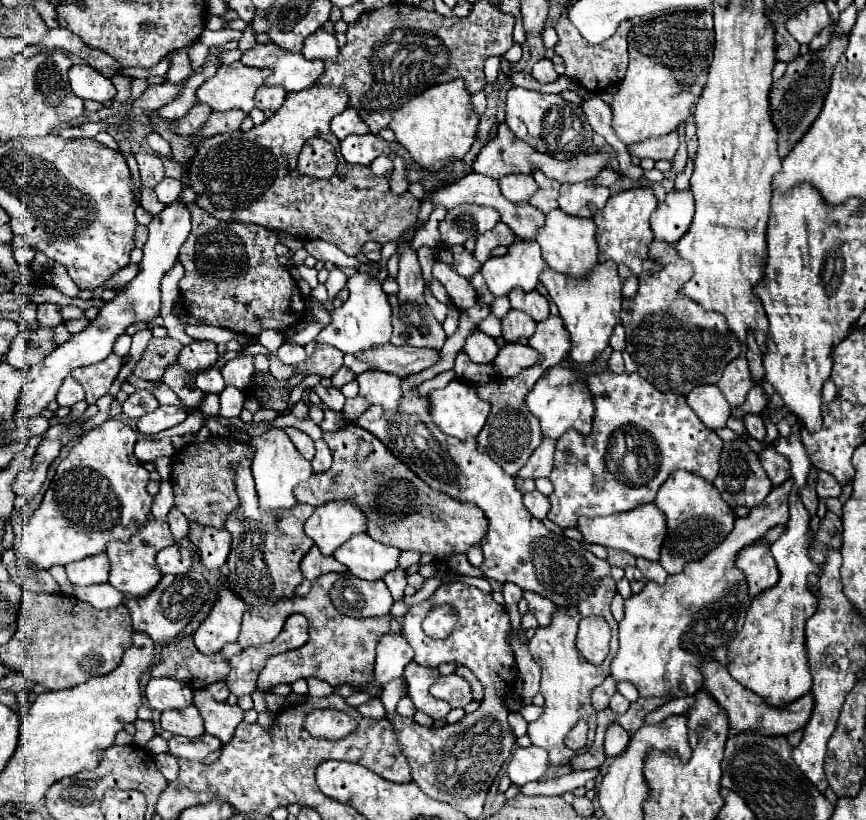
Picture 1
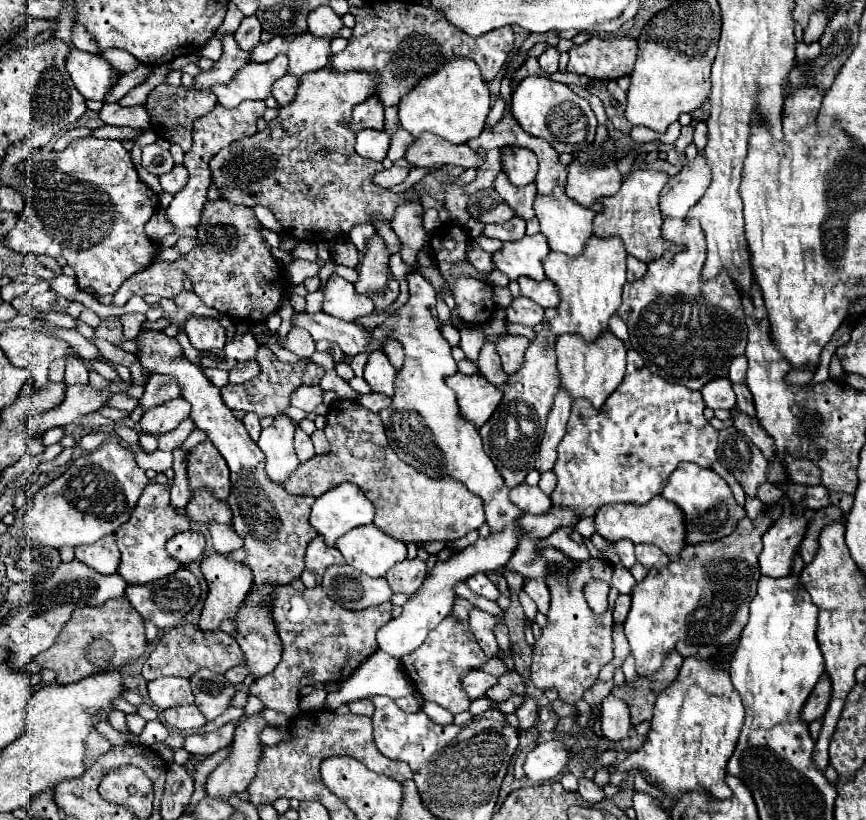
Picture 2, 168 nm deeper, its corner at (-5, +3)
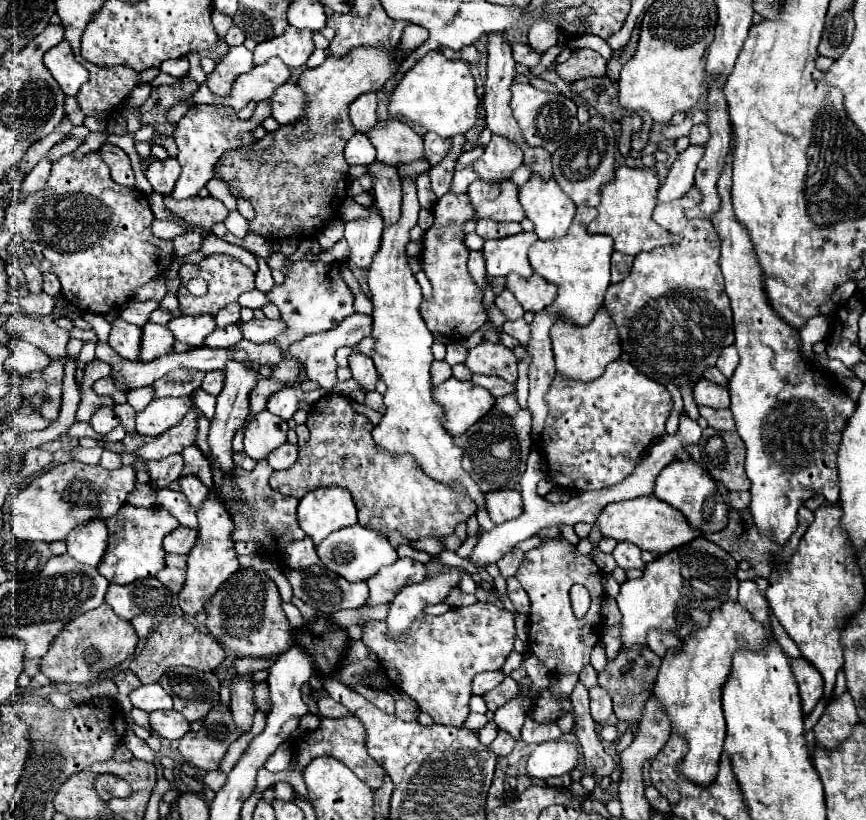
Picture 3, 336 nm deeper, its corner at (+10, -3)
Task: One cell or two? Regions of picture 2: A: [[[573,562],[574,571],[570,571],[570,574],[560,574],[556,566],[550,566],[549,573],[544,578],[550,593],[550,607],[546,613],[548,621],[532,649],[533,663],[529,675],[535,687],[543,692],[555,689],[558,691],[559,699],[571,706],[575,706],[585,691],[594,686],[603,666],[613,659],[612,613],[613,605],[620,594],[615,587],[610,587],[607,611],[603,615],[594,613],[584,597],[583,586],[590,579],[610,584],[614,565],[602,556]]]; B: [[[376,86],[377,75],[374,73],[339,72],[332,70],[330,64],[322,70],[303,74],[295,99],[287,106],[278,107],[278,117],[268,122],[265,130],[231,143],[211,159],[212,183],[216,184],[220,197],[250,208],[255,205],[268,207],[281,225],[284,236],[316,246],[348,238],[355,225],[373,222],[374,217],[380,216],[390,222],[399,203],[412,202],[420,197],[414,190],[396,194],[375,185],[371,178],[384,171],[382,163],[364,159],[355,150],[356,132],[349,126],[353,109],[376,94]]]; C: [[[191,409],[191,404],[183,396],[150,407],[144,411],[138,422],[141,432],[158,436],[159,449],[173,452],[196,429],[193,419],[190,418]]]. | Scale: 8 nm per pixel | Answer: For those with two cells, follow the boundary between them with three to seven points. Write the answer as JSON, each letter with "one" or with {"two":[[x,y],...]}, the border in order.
{"A":"one","B":"one","C":{"two":[[189,418],[184,418],[174,428],[157,435]]}}

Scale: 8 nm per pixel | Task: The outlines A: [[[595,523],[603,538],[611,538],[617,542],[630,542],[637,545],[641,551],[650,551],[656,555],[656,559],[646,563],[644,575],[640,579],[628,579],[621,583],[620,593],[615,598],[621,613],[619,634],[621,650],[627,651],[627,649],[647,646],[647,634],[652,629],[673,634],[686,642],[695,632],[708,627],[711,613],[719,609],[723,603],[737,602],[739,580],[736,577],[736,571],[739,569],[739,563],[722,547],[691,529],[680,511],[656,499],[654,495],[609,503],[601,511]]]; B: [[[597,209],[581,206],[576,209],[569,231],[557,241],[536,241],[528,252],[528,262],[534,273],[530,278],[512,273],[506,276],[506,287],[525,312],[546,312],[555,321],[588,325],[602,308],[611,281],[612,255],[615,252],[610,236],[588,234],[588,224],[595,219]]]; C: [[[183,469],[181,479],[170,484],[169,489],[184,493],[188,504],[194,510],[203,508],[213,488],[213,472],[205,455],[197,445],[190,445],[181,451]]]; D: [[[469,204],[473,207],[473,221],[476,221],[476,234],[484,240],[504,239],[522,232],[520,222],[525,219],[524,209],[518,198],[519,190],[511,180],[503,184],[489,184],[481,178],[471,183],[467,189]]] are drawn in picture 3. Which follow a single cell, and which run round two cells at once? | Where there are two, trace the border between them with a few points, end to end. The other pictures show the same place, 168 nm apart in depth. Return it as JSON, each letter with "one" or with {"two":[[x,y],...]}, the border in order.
{"A":{"two":[[699,536],[677,547],[656,558]]},"B":{"two":[[534,273],[538,273],[556,288],[555,297],[542,310]]},"C":{"two":[[181,476],[185,474],[195,475],[209,489]]},"D":{"two":[[477,222],[480,219],[491,219],[500,222],[516,221],[519,223]]}}

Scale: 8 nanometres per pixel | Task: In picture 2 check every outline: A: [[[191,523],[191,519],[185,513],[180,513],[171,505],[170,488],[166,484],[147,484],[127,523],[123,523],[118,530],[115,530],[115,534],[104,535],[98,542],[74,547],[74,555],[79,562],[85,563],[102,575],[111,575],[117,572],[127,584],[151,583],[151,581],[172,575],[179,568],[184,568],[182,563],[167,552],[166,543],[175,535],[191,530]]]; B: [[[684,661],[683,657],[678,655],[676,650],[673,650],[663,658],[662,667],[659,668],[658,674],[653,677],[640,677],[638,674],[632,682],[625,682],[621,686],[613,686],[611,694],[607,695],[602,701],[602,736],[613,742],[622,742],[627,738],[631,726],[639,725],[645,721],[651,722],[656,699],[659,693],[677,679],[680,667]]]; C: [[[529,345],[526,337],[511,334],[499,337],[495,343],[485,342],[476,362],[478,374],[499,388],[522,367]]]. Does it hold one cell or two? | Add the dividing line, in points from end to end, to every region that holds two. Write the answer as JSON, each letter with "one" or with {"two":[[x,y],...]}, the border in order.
{"A":{"two":[[115,534],[116,547],[119,552],[117,571]]},"B":{"two":[[611,694],[618,696],[626,704],[632,725]]},"C":{"two":[[494,343],[494,349],[498,354],[500,365],[509,375]]}}

